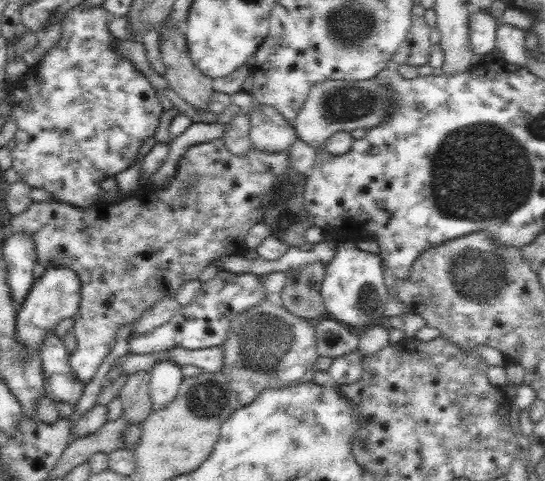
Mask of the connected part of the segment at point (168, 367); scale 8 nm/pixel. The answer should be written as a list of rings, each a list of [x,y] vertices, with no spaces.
[[[165,360],[155,364],[150,372],[151,410],[159,411],[177,397],[184,380],[181,367],[175,360]]]

